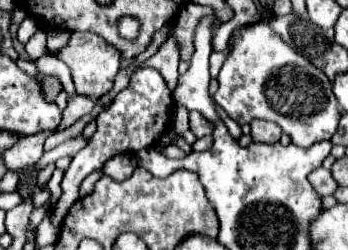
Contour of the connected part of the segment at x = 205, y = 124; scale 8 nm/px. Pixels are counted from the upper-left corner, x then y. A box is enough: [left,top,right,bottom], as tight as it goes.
[190,110,214,138]

